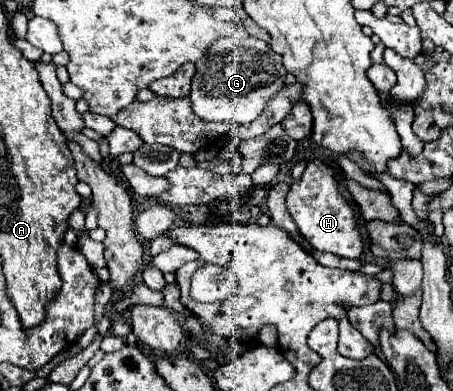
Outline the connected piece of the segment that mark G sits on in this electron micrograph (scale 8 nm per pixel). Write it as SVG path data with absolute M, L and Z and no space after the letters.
M221 38L217 40L207 52L205 58L195 62L197 72L193 76L193 84L191 84L191 104L193 110L199 118L205 120L213 120L213 122L221 122L221 120L229 120L235 124L251 124L253 120L259 118L259 114L263 112L263 108L267 106L269 98L273 98L283 86L285 86L285 66L283 66L283 58L281 54L277 54L271 46L267 46L267 42L257 40L257 38L245 38L245 40L235 40L235 38Z

